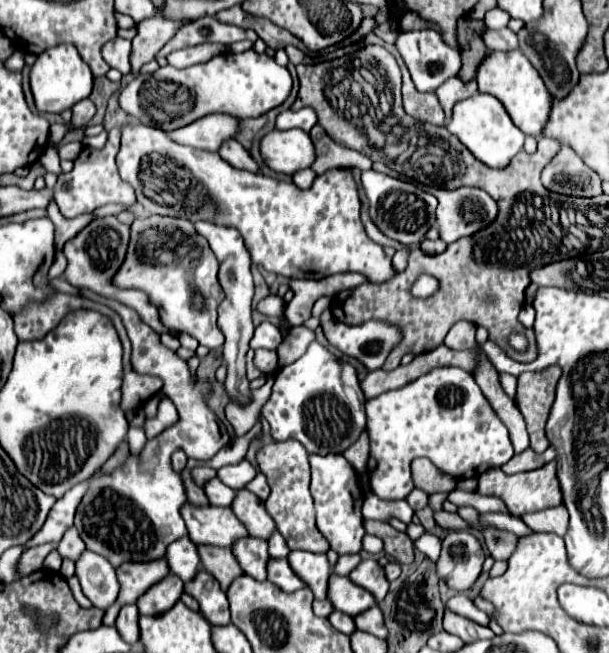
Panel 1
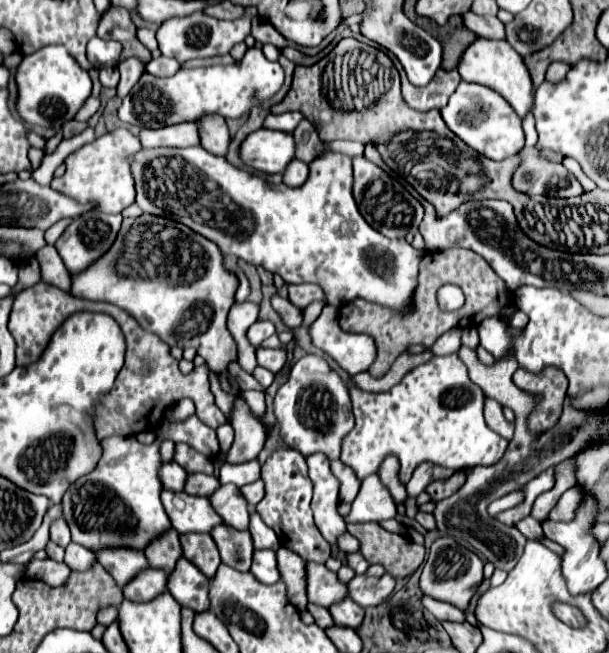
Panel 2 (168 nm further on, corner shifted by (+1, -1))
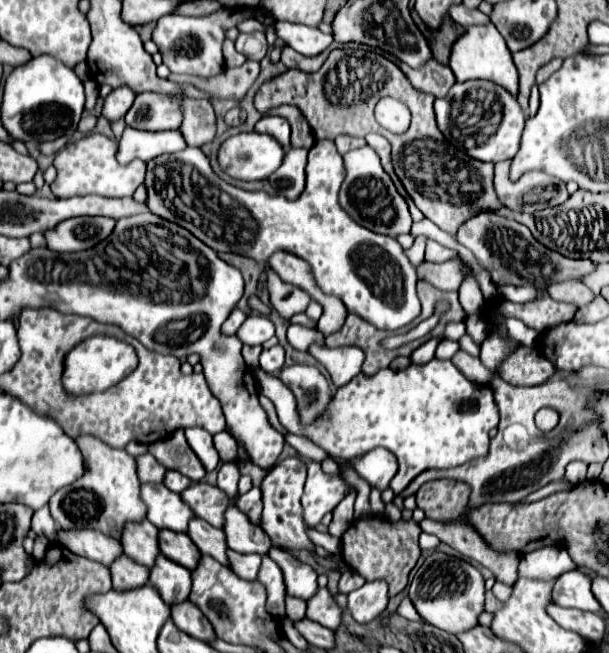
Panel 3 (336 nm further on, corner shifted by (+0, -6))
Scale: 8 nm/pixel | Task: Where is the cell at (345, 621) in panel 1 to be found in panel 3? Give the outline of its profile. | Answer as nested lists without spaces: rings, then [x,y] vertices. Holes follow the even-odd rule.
[[[287,596],[287,616],[293,618],[293,620],[305,620],[305,600],[301,598],[293,598],[293,596]]]

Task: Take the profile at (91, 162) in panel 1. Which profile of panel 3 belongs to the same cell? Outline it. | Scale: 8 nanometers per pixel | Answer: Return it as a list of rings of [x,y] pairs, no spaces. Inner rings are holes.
[[[95,132],[59,150],[53,166],[57,168],[57,178],[51,184],[51,192],[57,198],[87,196],[87,194],[99,194],[105,198],[125,198],[125,196],[133,196],[133,192],[143,184],[143,178],[145,178],[143,160],[119,164],[117,162],[117,142],[109,140],[103,134],[95,134]]]

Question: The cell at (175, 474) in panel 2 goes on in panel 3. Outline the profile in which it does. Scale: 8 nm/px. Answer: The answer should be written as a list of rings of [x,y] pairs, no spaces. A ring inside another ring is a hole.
[[[151,454],[137,456],[137,466],[139,466],[139,480],[141,480],[143,484],[147,484],[147,482],[161,484],[161,482],[165,480],[167,468],[161,466]]]

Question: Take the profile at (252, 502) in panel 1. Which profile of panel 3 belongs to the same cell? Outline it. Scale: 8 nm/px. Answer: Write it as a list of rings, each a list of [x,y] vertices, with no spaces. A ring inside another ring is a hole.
[[[195,482],[185,492],[181,492],[181,498],[191,506],[197,518],[207,520],[215,528],[225,526],[225,508],[229,508],[231,498],[225,496],[221,488],[207,482]]]

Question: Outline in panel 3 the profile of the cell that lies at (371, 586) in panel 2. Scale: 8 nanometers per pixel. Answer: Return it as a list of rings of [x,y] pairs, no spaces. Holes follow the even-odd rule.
[[[373,580],[349,592],[347,610],[359,624],[367,624],[383,614],[389,602],[389,586],[385,580]]]

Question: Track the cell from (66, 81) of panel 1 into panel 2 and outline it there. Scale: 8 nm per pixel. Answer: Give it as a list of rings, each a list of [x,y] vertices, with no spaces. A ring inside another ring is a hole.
[[[48,45],[32,55],[24,55],[16,69],[14,79],[18,85],[16,111],[22,117],[22,121],[38,127],[60,129],[60,125],[74,119],[74,115],[78,113],[78,109],[84,105],[92,91],[88,71],[84,71],[76,63],[76,59],[68,55],[64,45]]]

